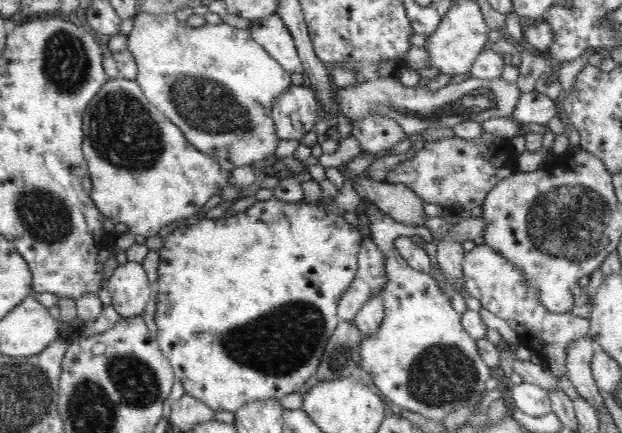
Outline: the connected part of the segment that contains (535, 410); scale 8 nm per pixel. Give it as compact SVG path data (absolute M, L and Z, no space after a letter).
M522 382L511 387L515 410L532 417L542 417L551 413L550 395L538 385Z

